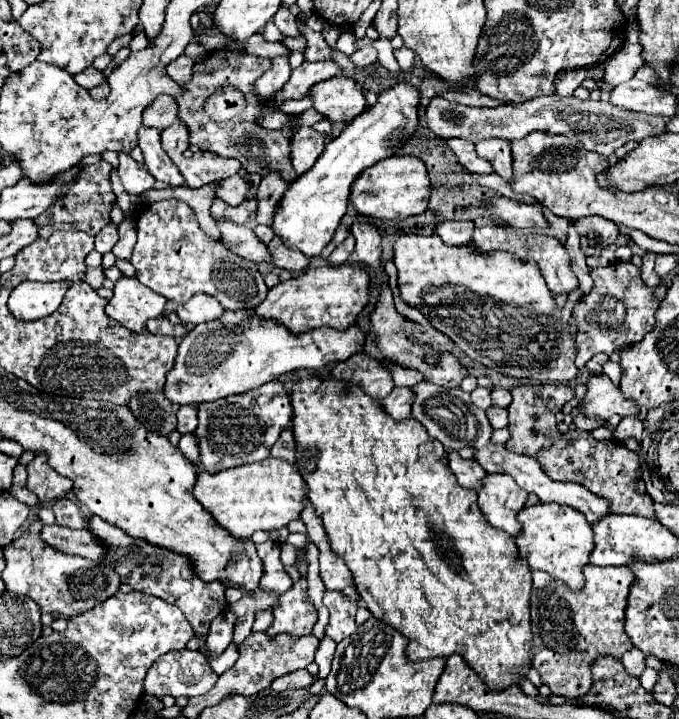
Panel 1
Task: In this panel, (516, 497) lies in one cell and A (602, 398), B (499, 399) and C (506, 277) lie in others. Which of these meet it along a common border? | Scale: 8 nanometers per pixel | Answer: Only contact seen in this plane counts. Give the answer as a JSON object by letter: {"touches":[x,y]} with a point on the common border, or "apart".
{"A":"apart","B":"apart","C":"apart"}

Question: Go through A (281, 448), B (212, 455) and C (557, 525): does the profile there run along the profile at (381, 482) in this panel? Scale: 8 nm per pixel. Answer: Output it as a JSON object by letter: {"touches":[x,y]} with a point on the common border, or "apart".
{"A":{"touches":[294,444]},"B":{"touches":[291,406]},"C":{"touches":[521,557]}}

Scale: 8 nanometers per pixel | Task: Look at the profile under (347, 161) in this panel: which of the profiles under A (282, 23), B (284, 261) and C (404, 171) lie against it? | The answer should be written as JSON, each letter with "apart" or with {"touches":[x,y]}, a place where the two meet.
{"A":"apart","B":{"touches":[291,247]},"C":{"touches":[364,170]}}

